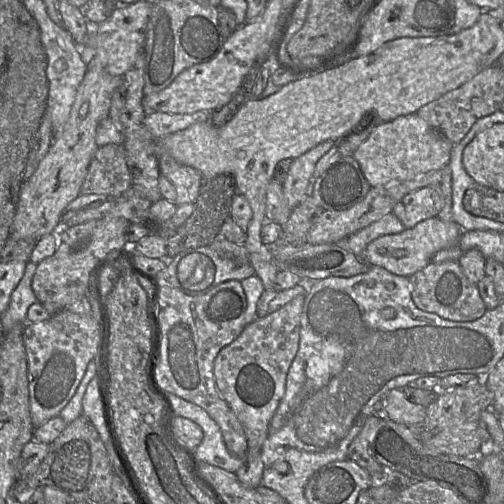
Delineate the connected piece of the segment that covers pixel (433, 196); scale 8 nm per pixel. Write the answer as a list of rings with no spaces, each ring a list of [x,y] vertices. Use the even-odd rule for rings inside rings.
[[[423,187],[405,195],[394,206],[392,214],[409,229],[421,221],[437,217],[442,208],[440,193],[431,187]]]

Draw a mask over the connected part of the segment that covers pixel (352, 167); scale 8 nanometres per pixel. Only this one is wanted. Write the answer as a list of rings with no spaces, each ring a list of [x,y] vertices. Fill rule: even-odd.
[[[345,156],[312,181],[310,194],[324,211],[345,210],[361,201],[370,184],[352,156]]]

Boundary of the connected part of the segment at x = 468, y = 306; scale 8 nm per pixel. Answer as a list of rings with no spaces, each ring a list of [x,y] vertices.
[[[458,261],[430,262],[411,275],[409,280],[412,284],[412,299],[422,311],[435,313],[447,320],[469,322],[481,318],[487,310],[477,285],[469,282]]]

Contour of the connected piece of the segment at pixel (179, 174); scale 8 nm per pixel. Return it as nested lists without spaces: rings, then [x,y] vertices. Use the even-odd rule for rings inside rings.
[[[168,154],[158,157],[160,175],[166,177],[176,190],[176,206],[194,203],[199,196],[202,176],[196,169],[178,163]]]

